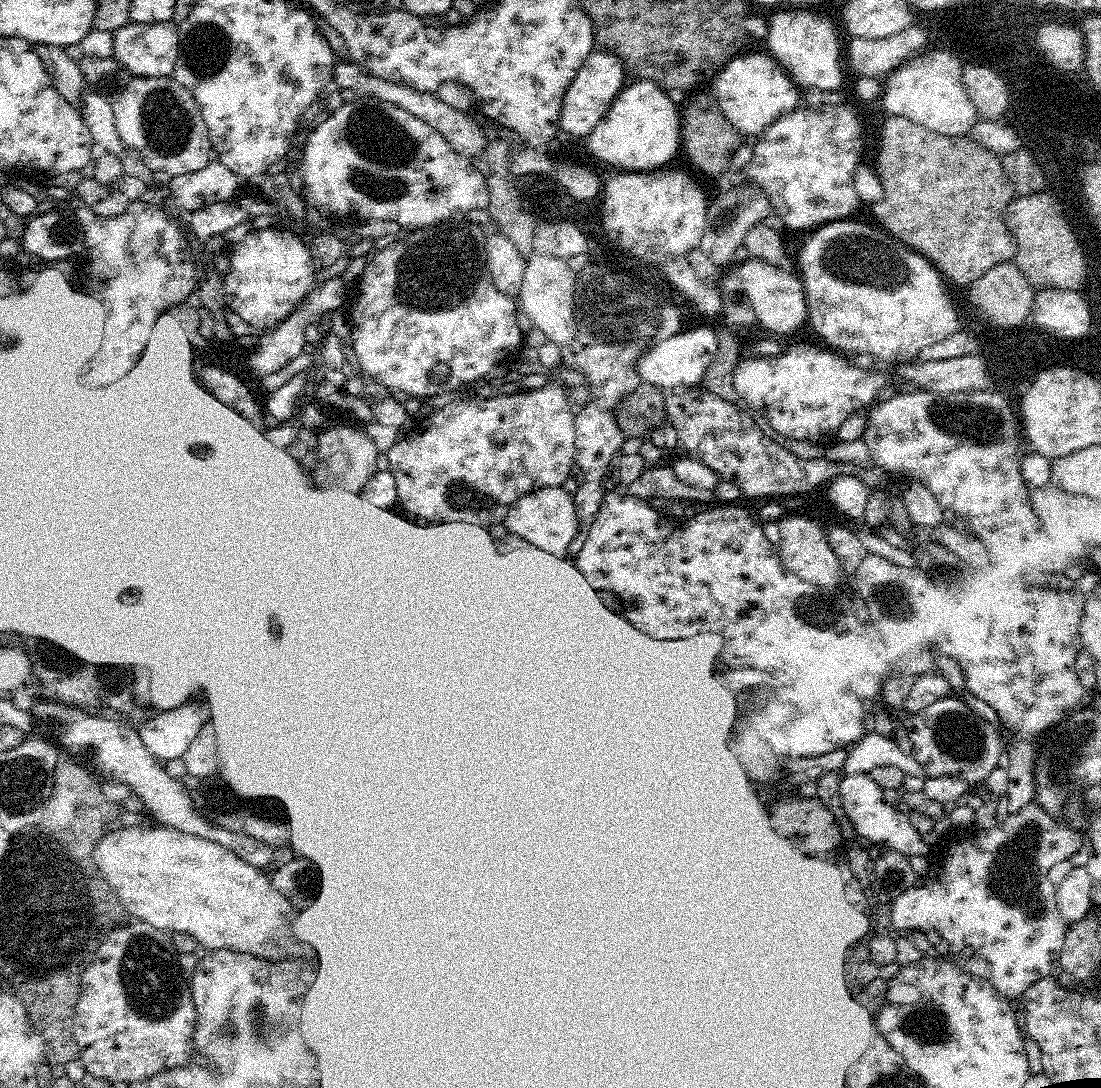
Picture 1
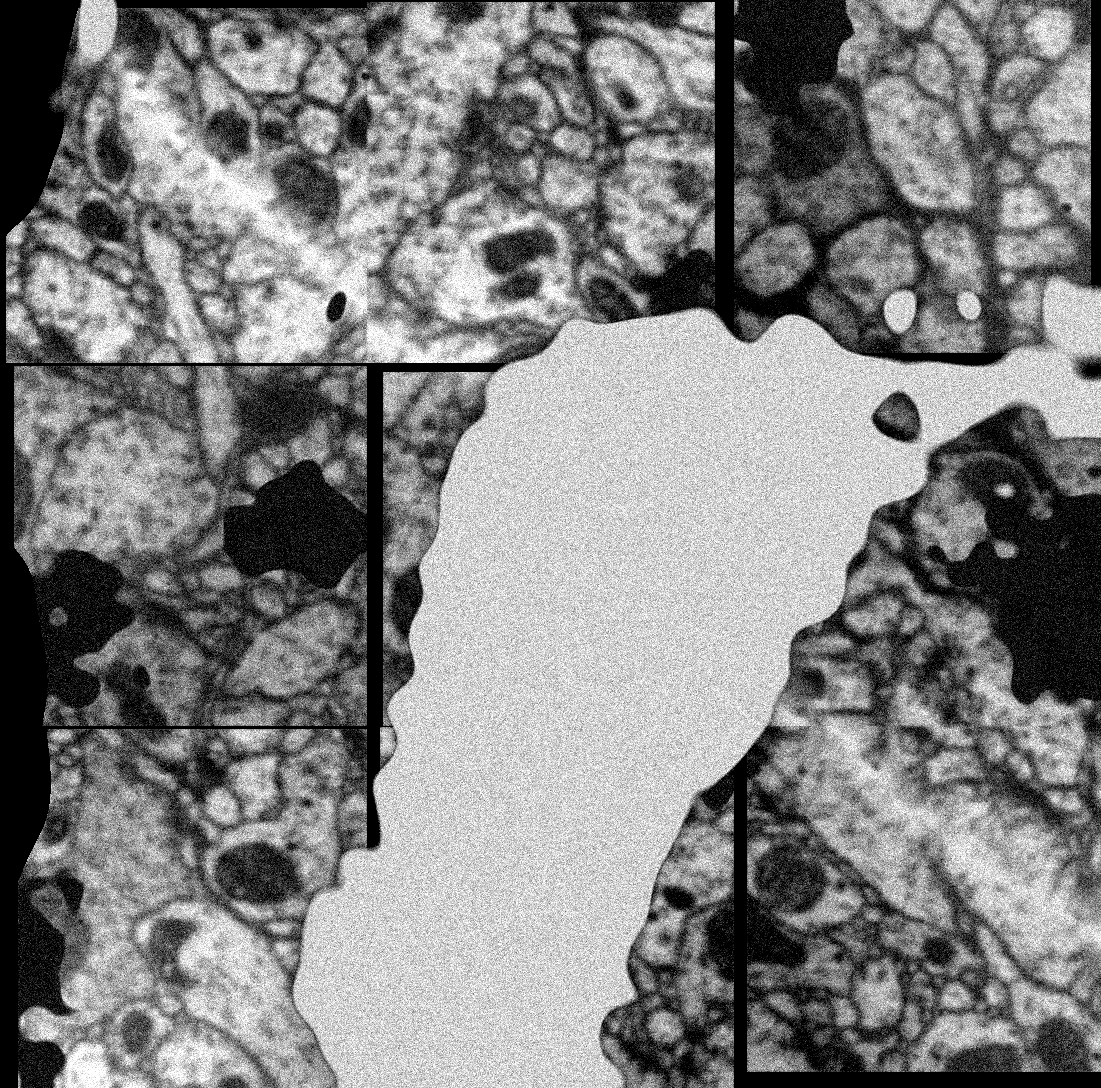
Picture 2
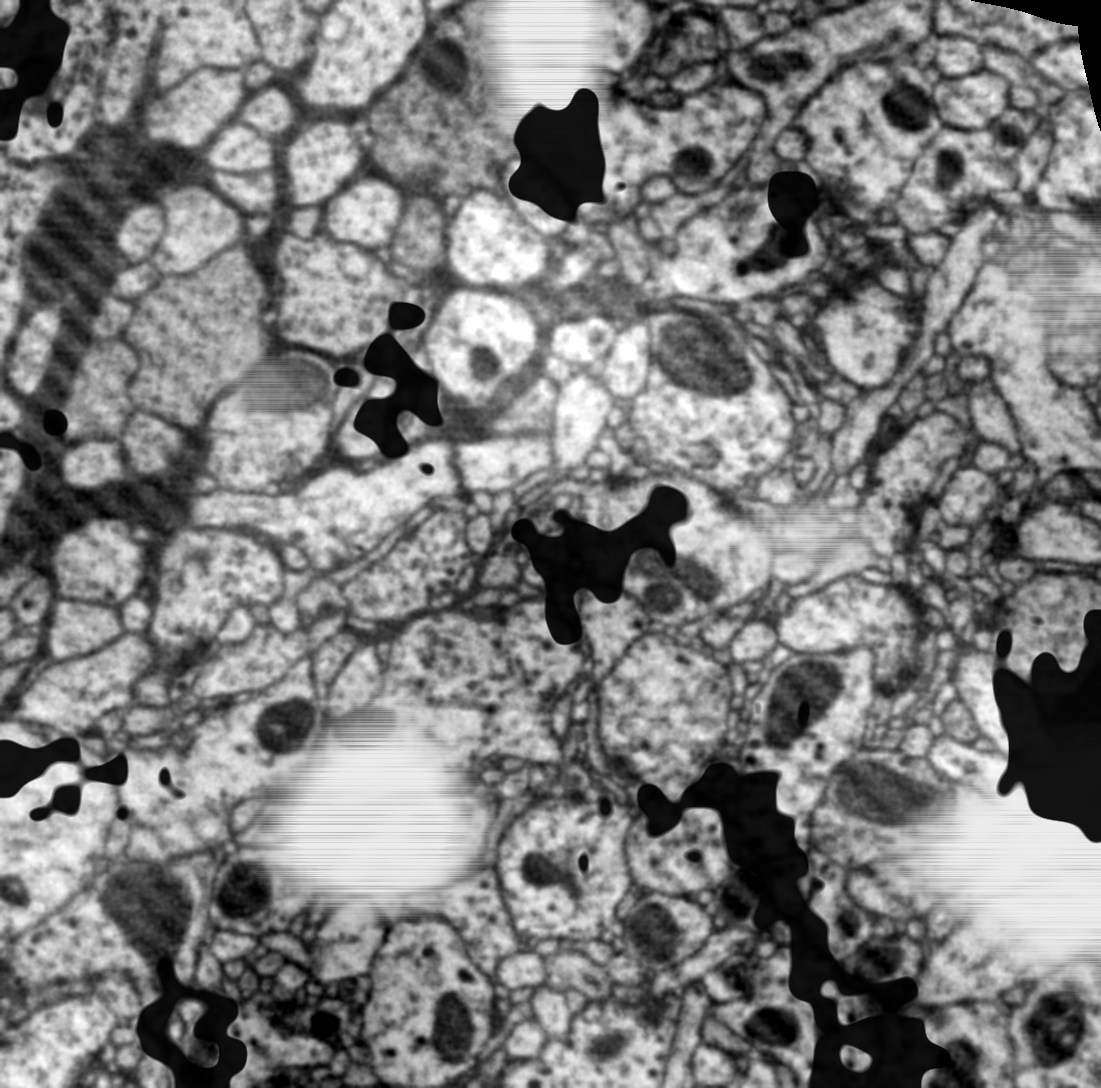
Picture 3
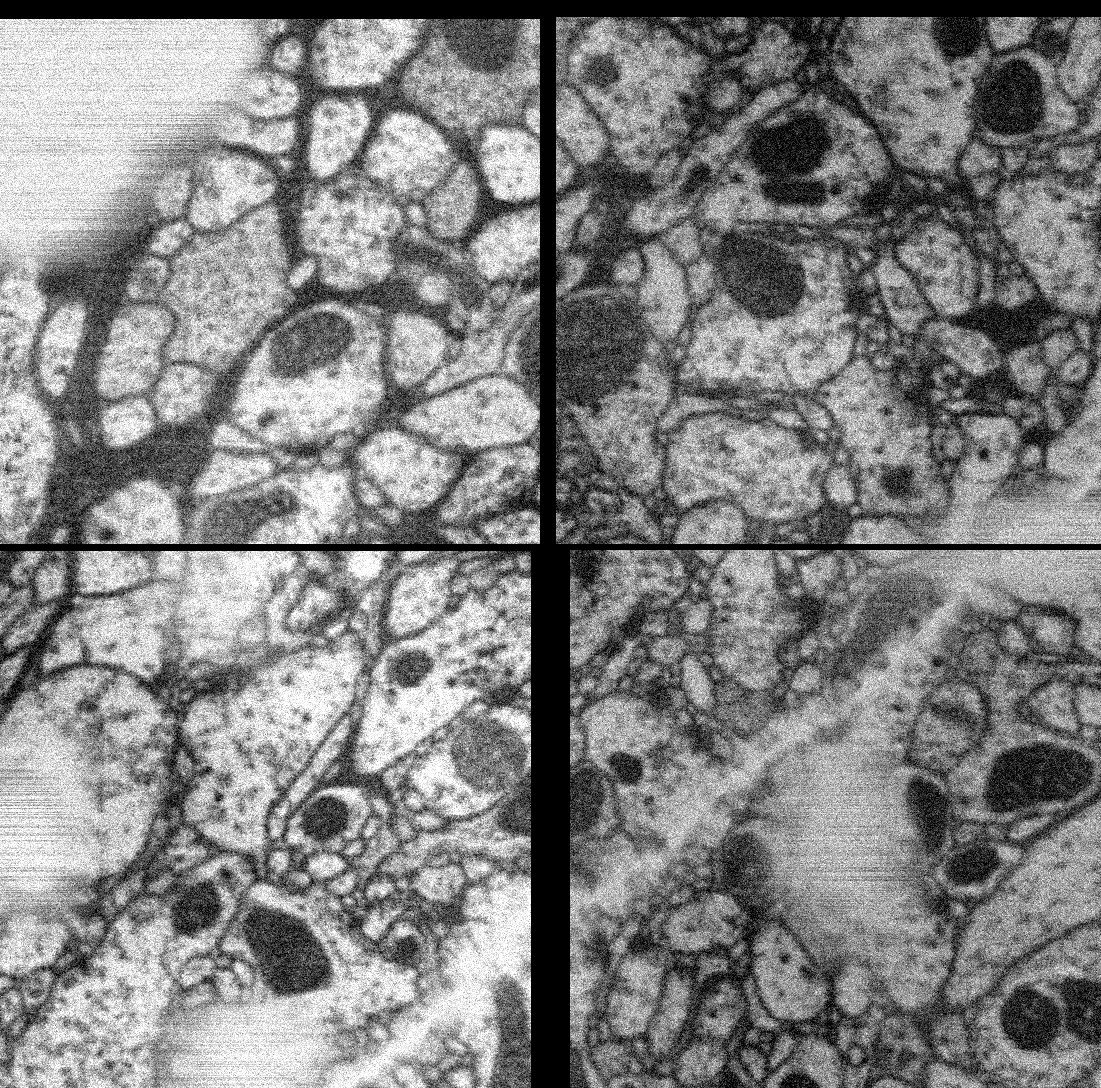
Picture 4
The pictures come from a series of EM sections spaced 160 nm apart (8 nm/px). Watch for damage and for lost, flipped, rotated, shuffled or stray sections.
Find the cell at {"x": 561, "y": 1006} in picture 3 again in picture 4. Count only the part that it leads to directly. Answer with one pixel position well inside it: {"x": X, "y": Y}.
{"x": 673, "y": 1008}

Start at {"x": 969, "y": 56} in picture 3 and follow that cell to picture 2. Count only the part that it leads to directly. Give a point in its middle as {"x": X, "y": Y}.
{"x": 328, "y": 79}

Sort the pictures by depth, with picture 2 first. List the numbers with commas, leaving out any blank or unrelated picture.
2, 4, 1, 3

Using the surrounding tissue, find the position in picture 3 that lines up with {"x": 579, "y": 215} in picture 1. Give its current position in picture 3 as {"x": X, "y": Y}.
{"x": 549, "y": 312}

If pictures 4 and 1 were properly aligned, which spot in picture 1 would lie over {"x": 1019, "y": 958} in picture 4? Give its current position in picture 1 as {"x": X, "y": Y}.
{"x": 287, "y": 973}

